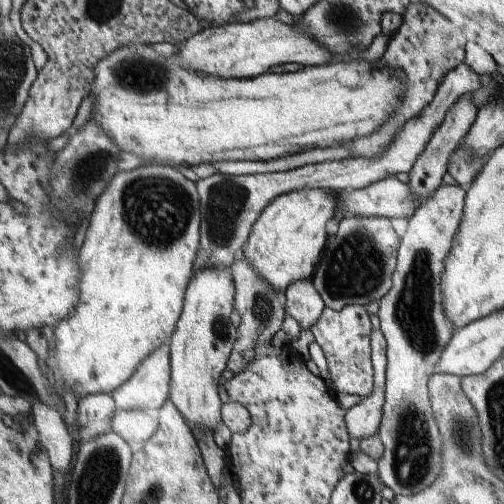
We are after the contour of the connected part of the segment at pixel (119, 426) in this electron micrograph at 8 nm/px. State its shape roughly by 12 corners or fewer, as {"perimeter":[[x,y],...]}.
{"perimeter":[[117,410],[111,430],[126,442],[149,439],[159,421],[145,411]]}

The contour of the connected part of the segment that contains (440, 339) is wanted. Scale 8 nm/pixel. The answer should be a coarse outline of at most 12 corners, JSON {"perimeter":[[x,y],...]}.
{"perimeter":[[441,184],[408,219],[378,302],[380,480],[441,473],[428,381],[456,328],[441,278],[465,205]]}

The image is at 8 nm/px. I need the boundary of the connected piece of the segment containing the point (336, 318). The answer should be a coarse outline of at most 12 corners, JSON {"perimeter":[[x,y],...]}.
{"perimeter":[[325,307],[309,328],[334,387],[373,391],[366,307]]}

